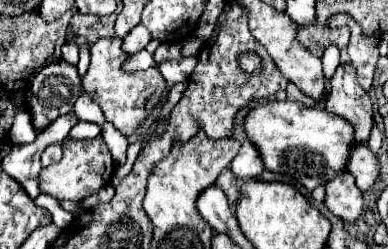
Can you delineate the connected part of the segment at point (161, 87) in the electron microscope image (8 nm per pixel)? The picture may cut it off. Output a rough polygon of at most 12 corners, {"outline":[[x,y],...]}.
{"outline":[[99,39],[83,75],[105,119],[131,135],[159,103],[157,67],[129,73],[121,39]]}

